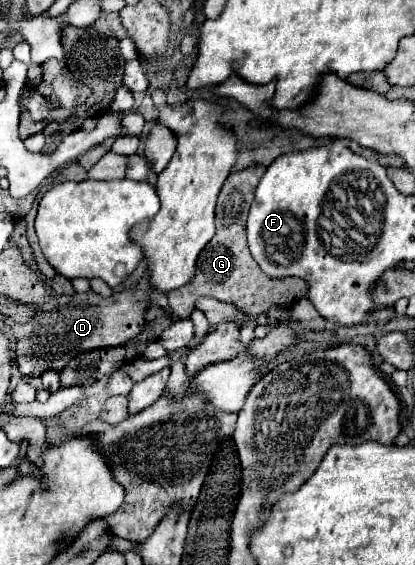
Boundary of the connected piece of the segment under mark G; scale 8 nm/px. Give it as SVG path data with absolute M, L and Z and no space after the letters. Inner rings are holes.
M250 166L242 172L230 174L220 190L218 204L216 204L216 236L206 244L206 248L200 252L196 262L196 274L190 284L172 290L168 294L168 302L172 308L172 314L176 318L190 318L194 304L200 296L210 296L222 302L230 302L242 312L250 314L252 318L258 318L260 314L266 314L272 306L292 306L300 298L306 296L308 286L300 278L282 278L274 280L264 276L260 266L250 256L248 244L246 244L246 216L248 208L254 200L254 190L266 172L264 166Z

